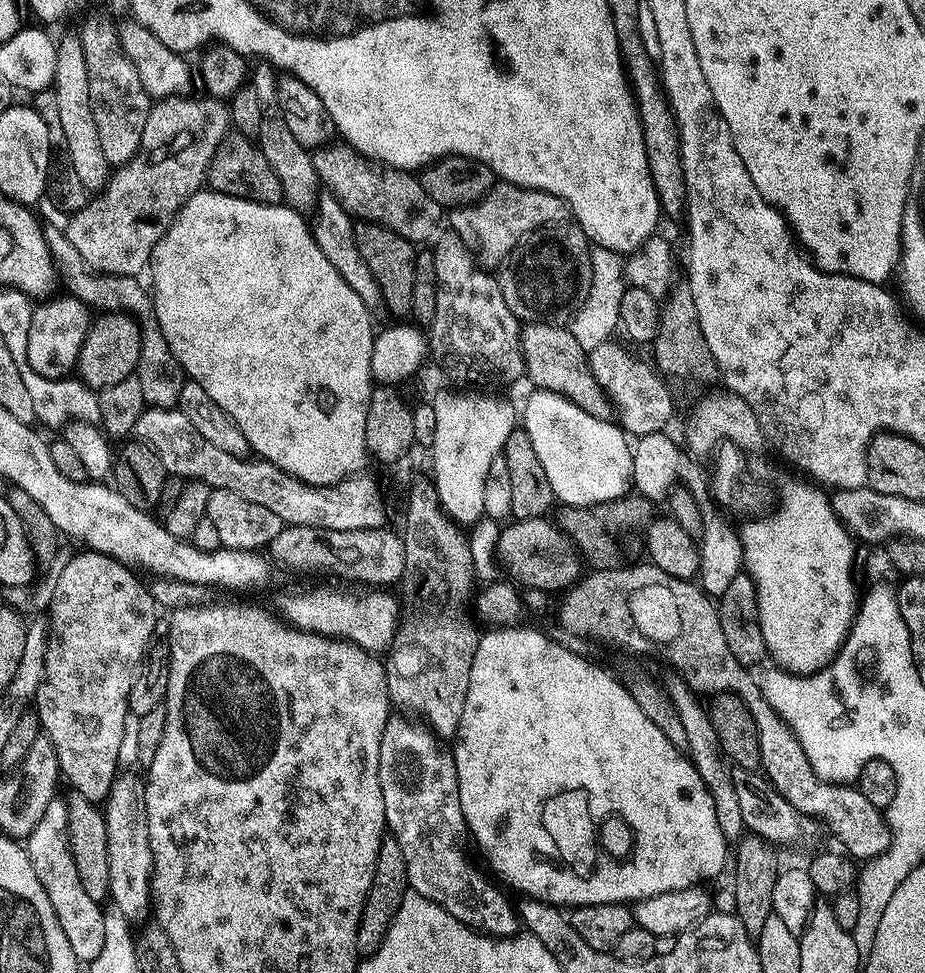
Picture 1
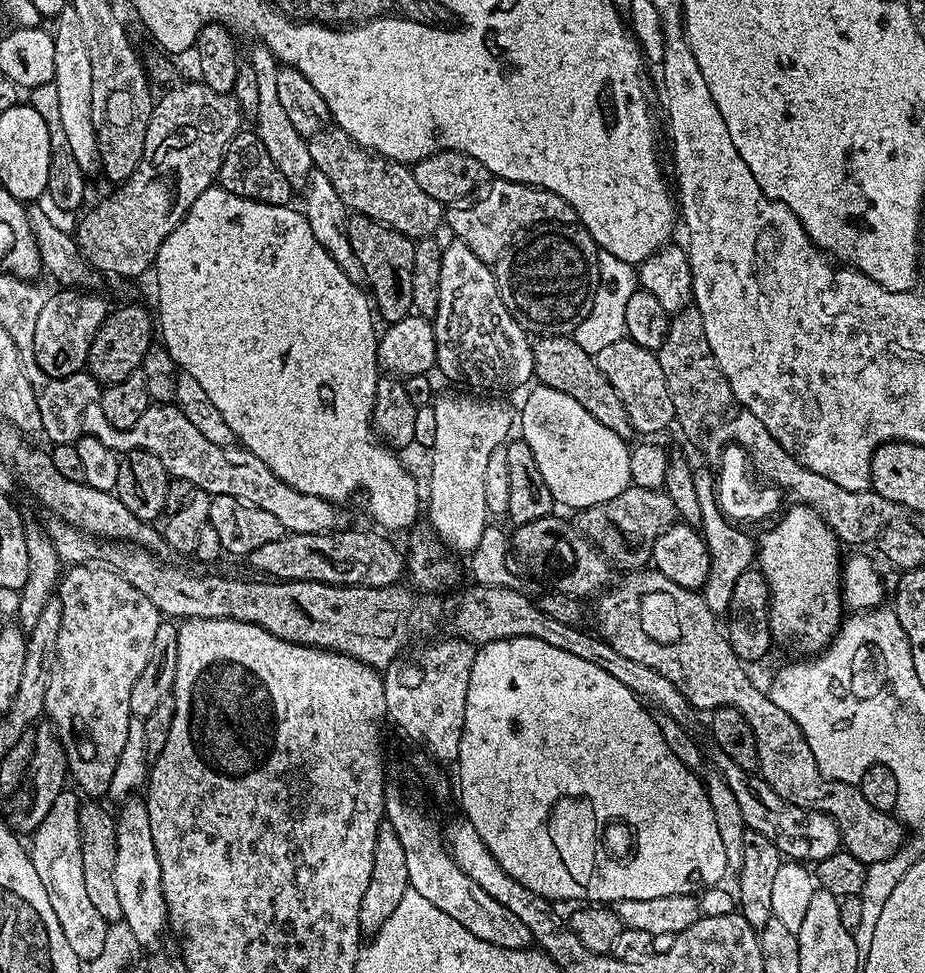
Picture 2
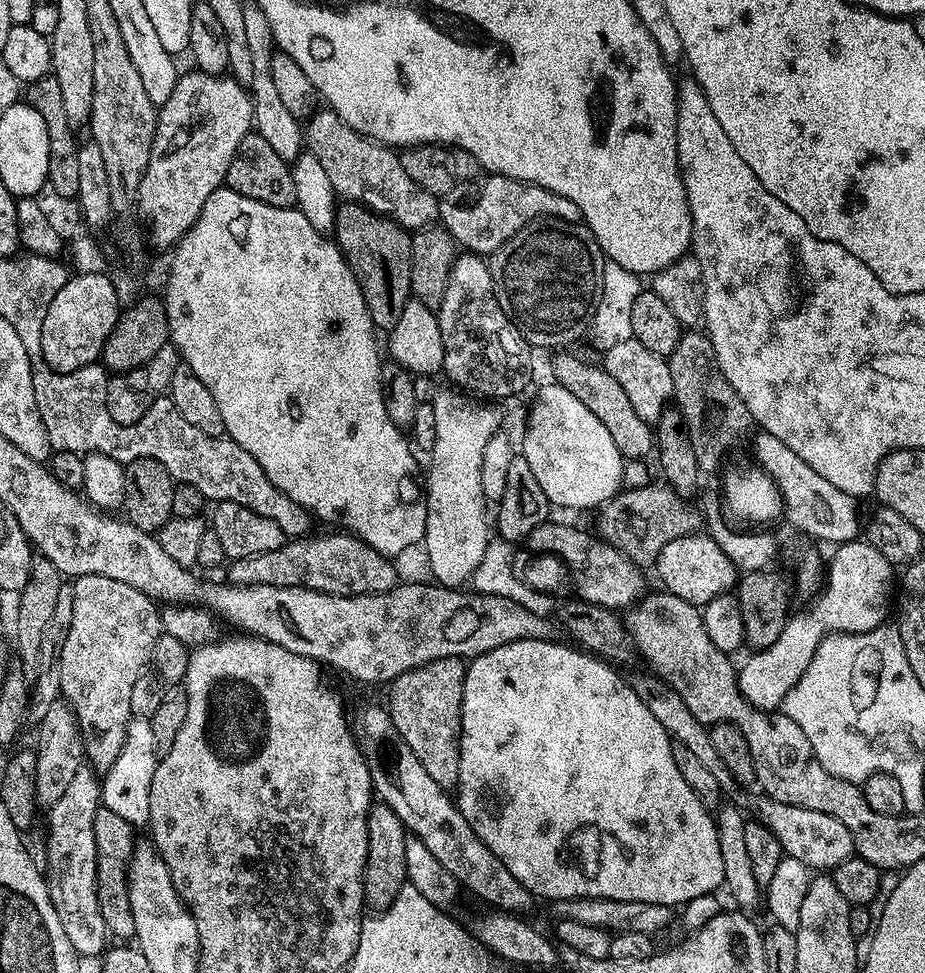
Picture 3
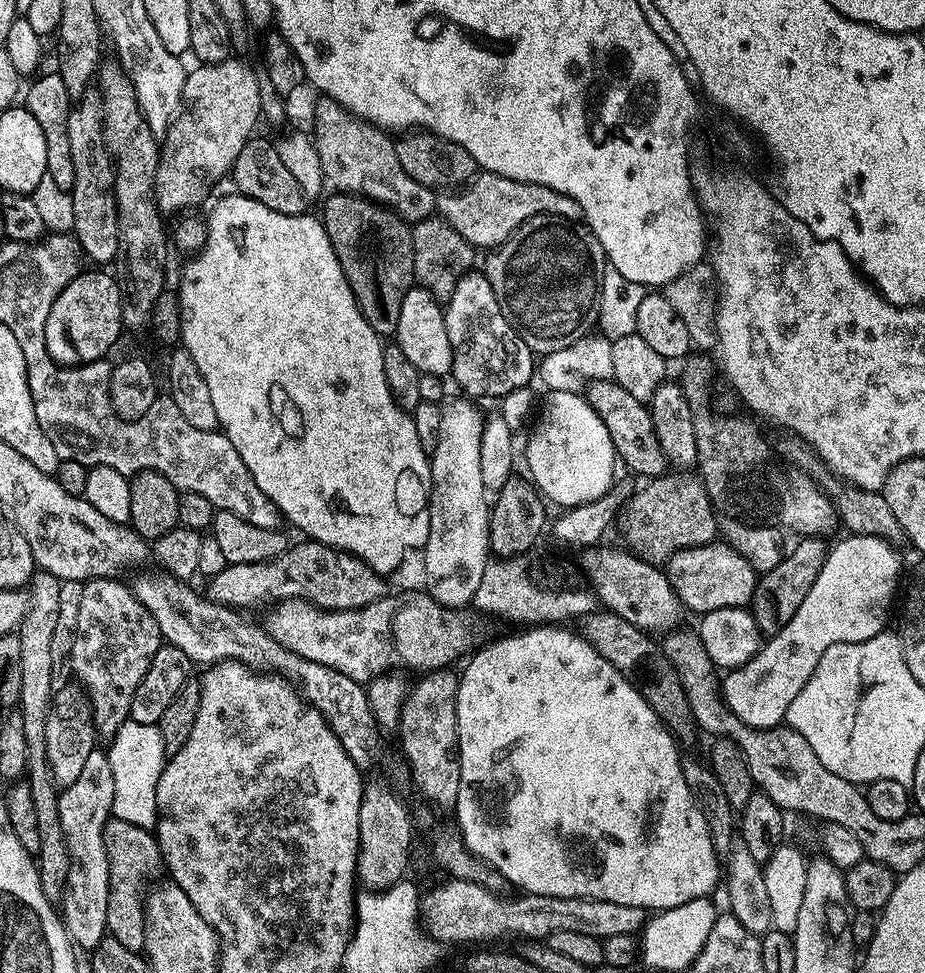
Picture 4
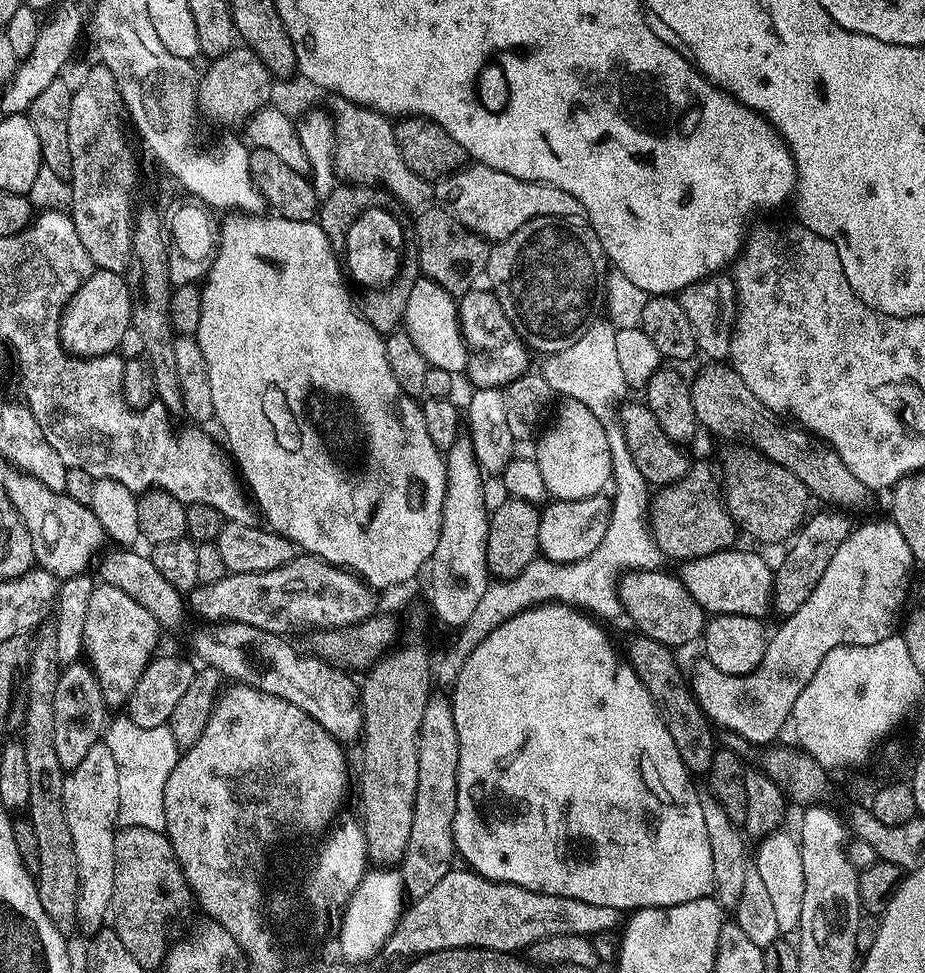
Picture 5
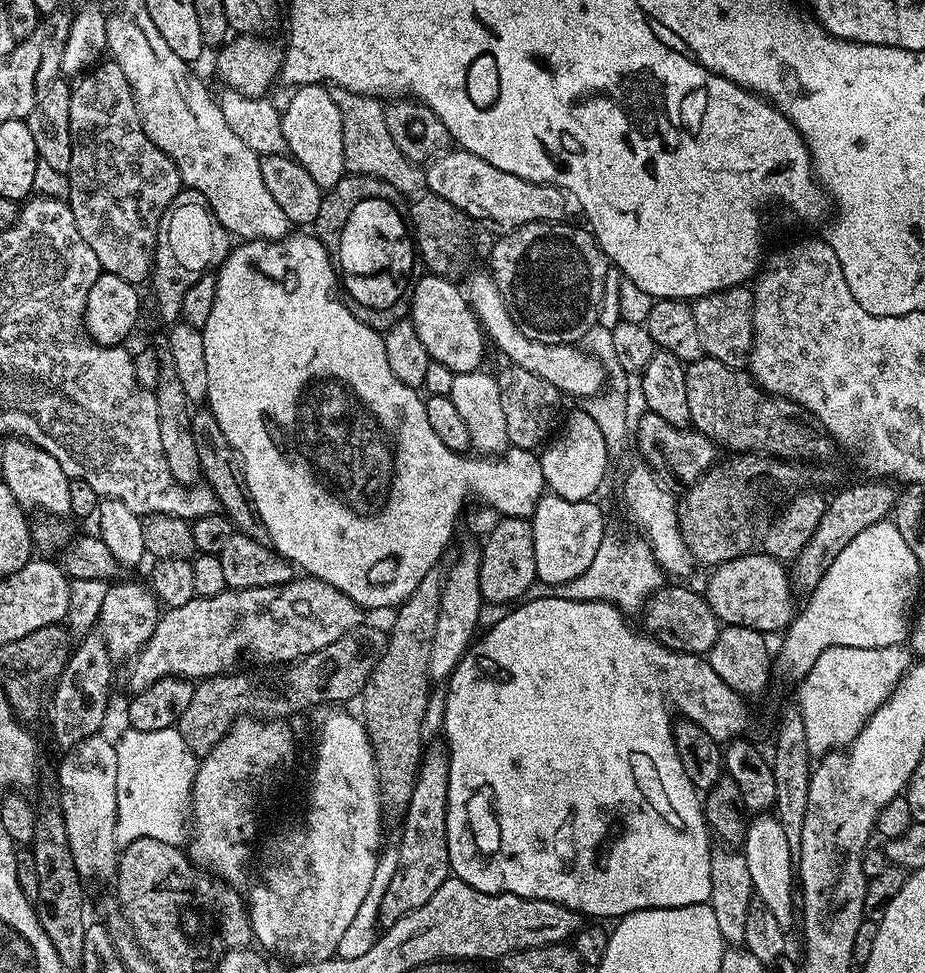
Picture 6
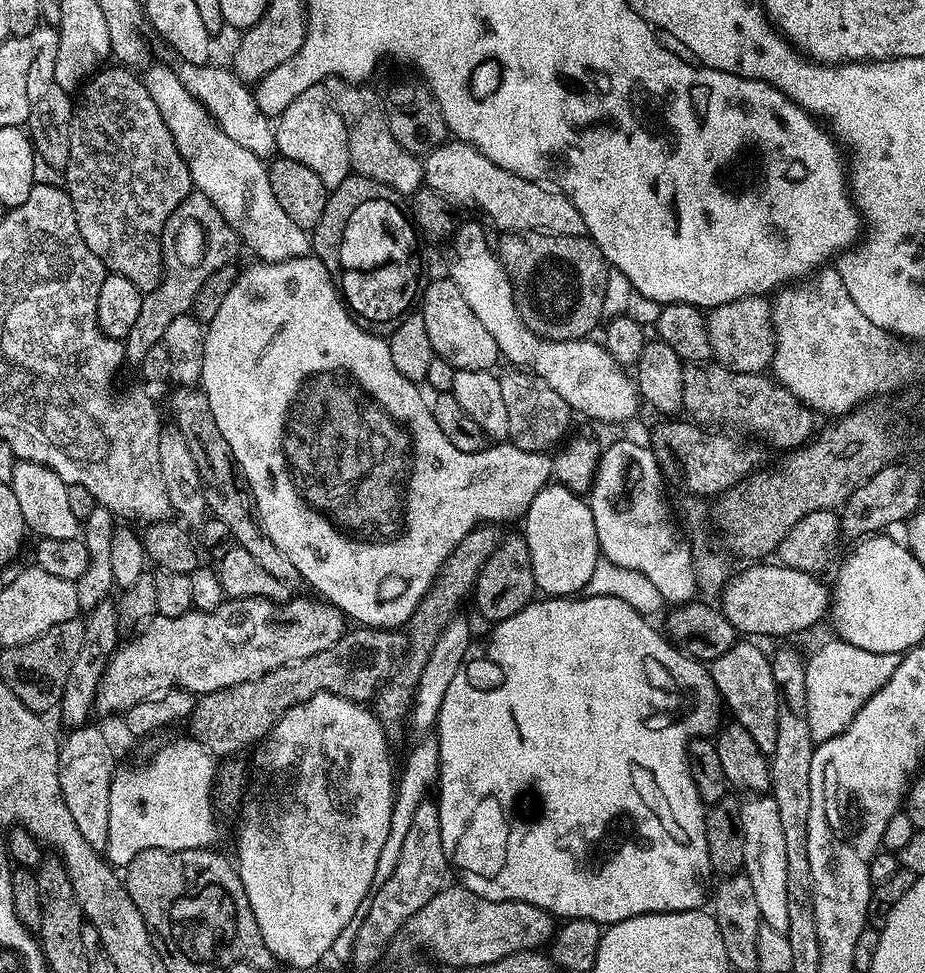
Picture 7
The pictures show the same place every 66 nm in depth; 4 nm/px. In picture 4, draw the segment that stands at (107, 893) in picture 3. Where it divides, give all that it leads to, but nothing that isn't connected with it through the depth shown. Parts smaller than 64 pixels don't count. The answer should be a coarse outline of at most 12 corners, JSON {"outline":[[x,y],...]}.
{"outline":[[109,818],[107,935],[144,946],[144,879],[161,867],[147,828]]}

